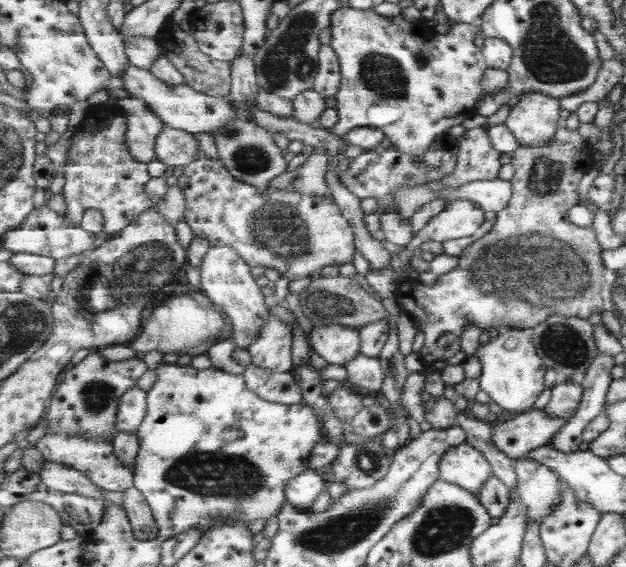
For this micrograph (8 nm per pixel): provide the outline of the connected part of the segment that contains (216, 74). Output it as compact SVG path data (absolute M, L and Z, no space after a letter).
M168 21L166 27L156 39L160 43L162 54L186 77L187 85L193 87L195 91L206 93L213 97L230 97L233 63L219 61L207 56L206 53L199 49L197 40L181 30L179 23L173 24Z

